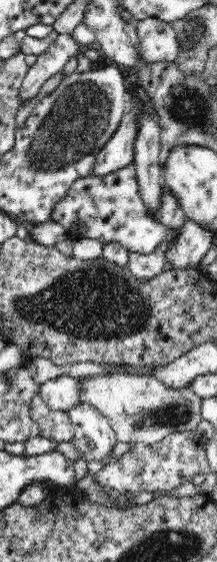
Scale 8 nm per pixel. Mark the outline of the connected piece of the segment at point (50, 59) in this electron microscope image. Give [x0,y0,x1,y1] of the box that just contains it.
[20,35,80,99]

